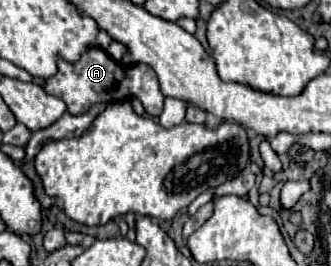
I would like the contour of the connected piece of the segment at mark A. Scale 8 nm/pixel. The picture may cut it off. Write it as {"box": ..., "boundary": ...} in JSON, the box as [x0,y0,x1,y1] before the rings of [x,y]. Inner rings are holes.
{"box":[42,47,164,115],"boundary":[[[90,47],[74,63],[58,61],[58,73],[48,77],[42,87],[48,95],[60,97],[66,103],[70,115],[82,115],[92,105],[98,105],[98,103],[102,103],[102,105],[120,103],[120,101],[128,101],[132,97],[140,99],[140,103],[144,105],[144,109],[150,115],[160,115],[162,105],[164,105],[164,95],[160,91],[158,77],[154,75],[154,71],[150,67],[146,67],[144,63],[136,63],[134,67],[122,67],[122,63],[114,61],[100,47]]]}

